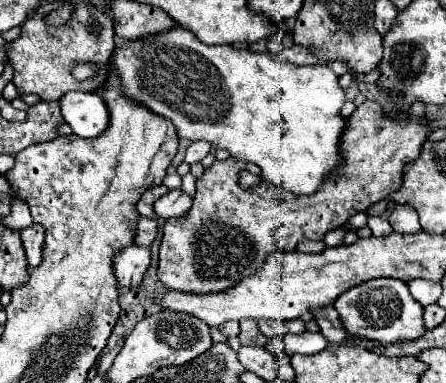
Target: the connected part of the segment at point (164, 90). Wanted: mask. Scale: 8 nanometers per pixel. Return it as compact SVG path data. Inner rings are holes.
M174 26L172 30L166 32L158 32L146 38L138 38L138 40L126 40L122 42L122 46L114 52L114 56L110 58L108 64L110 70L116 70L120 76L120 90L122 96L148 108L150 112L168 118L174 128L178 138L188 138L188 140L206 140L210 142L214 148L224 148L228 150L234 158L246 160L246 162L254 162L262 168L262 178L270 180L272 184L294 192L294 194L312 194L318 190L318 186L322 184L322 180L332 174L332 170L336 170L336 166L340 164L340 156L338 156L338 142L344 130L346 120L340 116L340 108L344 106L344 90L338 86L338 76L330 70L330 66L326 64L314 64L314 66L296 66L290 64L282 54L272 54L270 50L266 52L252 52L252 50L238 50L234 46L208 46L202 44L188 28L184 26Z

